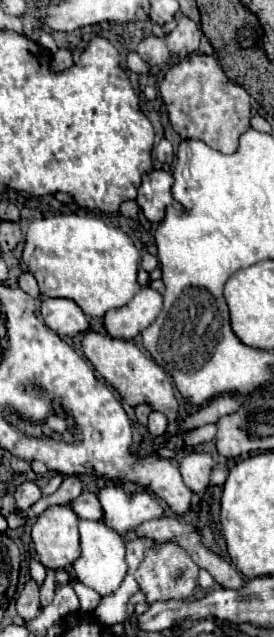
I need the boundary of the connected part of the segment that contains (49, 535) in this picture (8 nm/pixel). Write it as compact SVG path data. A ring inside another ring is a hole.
M52 505L32 525L36 555L44 567L62 569L80 557L78 515L68 505Z

